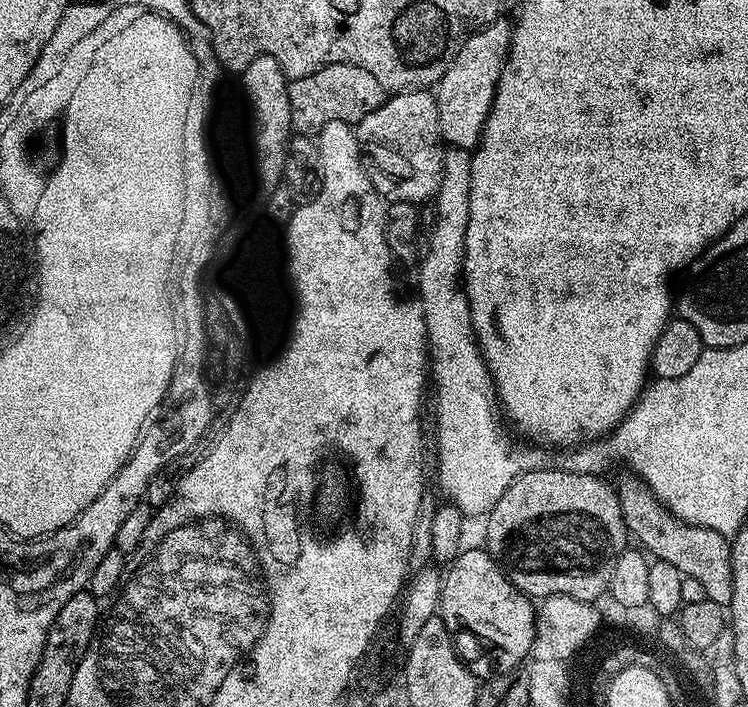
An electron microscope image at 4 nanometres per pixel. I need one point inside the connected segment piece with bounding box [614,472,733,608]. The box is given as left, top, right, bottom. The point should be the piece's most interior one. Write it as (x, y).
(699, 552)

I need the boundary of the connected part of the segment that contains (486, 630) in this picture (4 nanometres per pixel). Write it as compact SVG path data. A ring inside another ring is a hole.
M465 547L457 554L455 560L447 565L446 570L448 573L446 571L443 573L440 585L438 612L444 617L448 631L459 634L465 628L466 631L473 632L478 639L485 640L497 669L512 670L520 666L520 663L523 665L529 659L536 633L536 608L533 601L508 581L508 575L500 569L500 565L483 547Z

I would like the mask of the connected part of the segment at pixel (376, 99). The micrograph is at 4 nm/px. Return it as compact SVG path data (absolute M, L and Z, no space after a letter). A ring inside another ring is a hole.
M331 64L314 74L306 74L306 78L298 78L288 85L290 98L290 118L292 127L300 134L316 134L326 122L346 122L359 124L366 114L378 110L386 99L382 82L370 74L370 70L362 70L362 66L353 64Z

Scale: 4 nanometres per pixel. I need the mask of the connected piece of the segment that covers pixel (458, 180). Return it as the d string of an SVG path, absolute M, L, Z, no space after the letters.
M449 147L444 153L442 182L434 197L436 217L420 264L418 306L424 311L430 388L436 391L436 480L447 503L453 504L465 517L484 518L523 472L545 467L546 460L539 447L523 448L508 437L509 429L502 423L488 363L472 332L468 296L462 287L464 235L470 218L471 165L467 148Z

